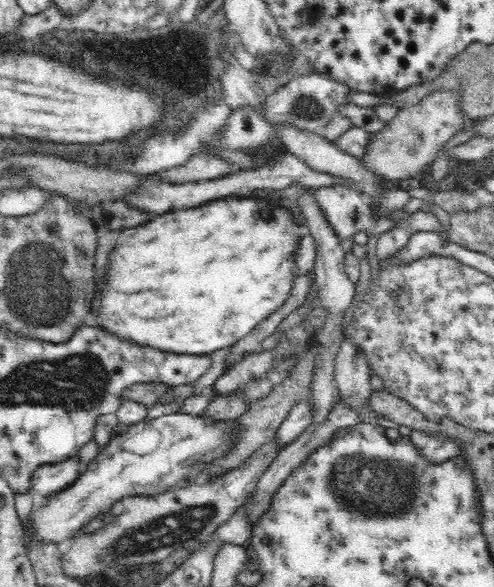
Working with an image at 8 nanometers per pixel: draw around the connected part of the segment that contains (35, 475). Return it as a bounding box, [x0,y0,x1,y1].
[28,457,79,496]

